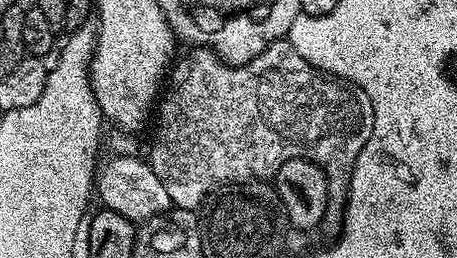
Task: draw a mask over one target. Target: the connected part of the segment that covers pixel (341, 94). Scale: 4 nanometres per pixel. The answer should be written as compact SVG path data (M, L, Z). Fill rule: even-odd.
M287 41L272 43L270 47L263 49L263 53L259 53L251 61L240 65L230 65L223 62L213 50L207 47L193 47L186 51L189 52L182 59L180 56L174 62L167 76L167 86L160 96L159 106L155 111L155 119L157 115L157 132L153 135L153 148L150 149L149 155L147 154L147 162L159 177L159 181L163 181L163 186L167 188L167 197L171 197L173 207L177 209L179 207L200 208L201 204L205 202L206 195L222 185L265 181L276 175L277 170L287 161L310 159L312 163L319 165L323 169L323 173L327 177L329 200L327 201L327 209L323 220L324 230L333 231L332 233L338 232L345 217L345 198L349 195L349 174L357 166L359 153L365 150L369 140L369 135L367 134L367 96L364 90L352 82L338 77L336 74L326 73L320 71L317 67L312 67L307 60L299 57L299 53L295 53L295 49Z

